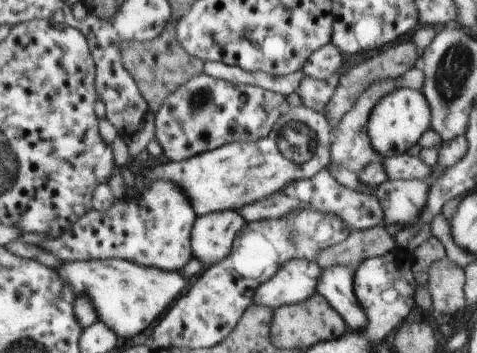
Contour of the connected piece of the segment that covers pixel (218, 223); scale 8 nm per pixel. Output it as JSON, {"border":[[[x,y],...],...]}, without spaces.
{"border":[[[235,210],[197,216],[191,230],[193,258],[208,267],[218,264],[230,254],[236,235],[245,224]]]}

